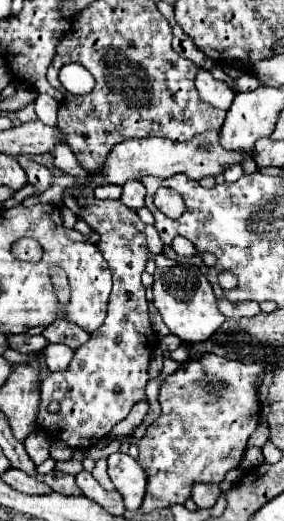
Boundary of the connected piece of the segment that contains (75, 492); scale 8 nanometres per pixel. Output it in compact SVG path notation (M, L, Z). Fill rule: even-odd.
M52 470L44 476L44 482L58 494L66 494L66 496L80 496L82 490L76 486L74 476L70 474L60 474L60 470Z

